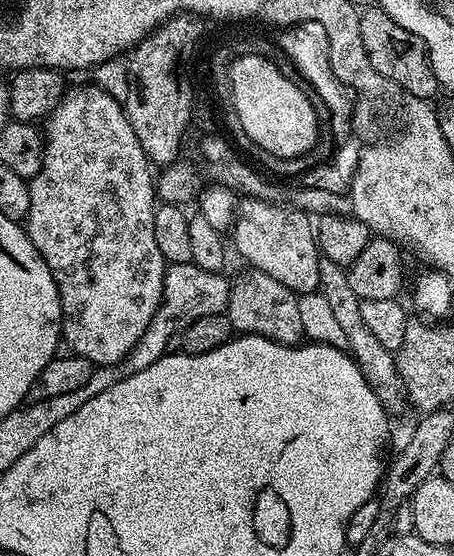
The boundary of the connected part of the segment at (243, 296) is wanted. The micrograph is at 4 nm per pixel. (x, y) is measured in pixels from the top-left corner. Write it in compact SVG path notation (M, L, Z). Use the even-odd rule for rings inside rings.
M248 267L243 270L245 273L241 275L240 282L232 285L232 290L228 296L228 307L226 316L230 319L233 330L240 335L251 335L253 337L265 337L274 343L282 343L283 345L299 345L305 340L302 331L302 318L298 312L298 296L290 291L290 287L282 287L282 283L278 283L278 279L270 279L270 275L266 275L262 271Z

